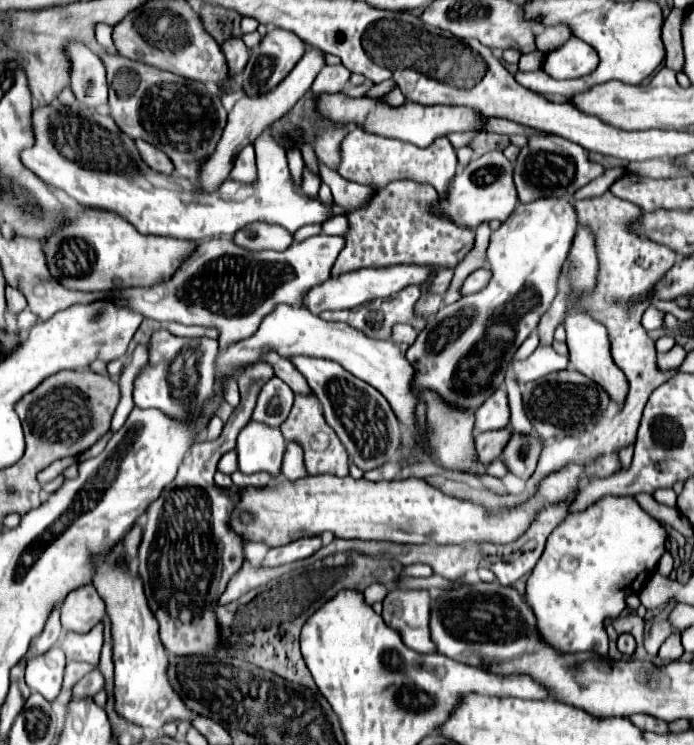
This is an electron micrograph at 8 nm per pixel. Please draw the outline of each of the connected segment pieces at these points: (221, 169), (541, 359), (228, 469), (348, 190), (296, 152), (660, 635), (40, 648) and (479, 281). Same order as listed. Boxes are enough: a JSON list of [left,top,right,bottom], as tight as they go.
[[197,48,325,188],[513,346,569,384],[219,450,237,476],[317,158,375,204],[287,146,305,186],[645,620,675,656],[27,608,61,658],[461,270,489,296]]

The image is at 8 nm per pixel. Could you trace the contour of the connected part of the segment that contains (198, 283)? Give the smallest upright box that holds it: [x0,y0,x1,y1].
[127,234,345,348]

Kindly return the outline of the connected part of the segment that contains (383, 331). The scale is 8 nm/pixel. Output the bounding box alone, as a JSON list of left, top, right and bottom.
[319,288,425,340]

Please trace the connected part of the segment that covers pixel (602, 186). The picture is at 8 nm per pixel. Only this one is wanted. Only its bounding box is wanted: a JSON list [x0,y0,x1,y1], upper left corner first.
[571,166,627,202]

